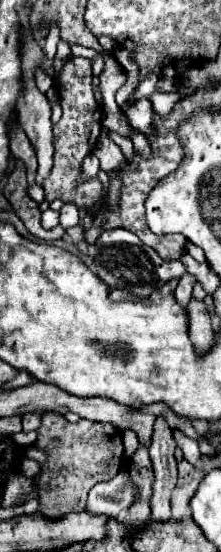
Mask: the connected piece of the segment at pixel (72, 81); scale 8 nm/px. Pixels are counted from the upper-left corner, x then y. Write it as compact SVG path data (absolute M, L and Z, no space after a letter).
M71 57L55 79L55 89L61 99L63 117L53 127L53 135L55 135L53 137L53 147L55 147L53 169L51 169L51 175L43 183L45 201L49 201L49 203L55 199L63 199L63 201L77 203L79 209L83 209L83 207L91 209L95 205L95 201L101 197L99 179L87 181L87 183L77 183L77 179L81 175L81 161L93 151L95 139L101 133L101 109L99 109L99 103L95 101L91 81L93 81L91 61L83 59L83 57Z

